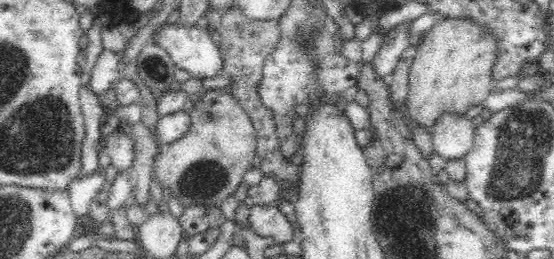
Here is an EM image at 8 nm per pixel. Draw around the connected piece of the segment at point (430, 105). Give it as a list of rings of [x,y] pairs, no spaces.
[[[448,17],[438,21],[421,39],[417,54],[409,65],[409,90],[405,98],[405,111],[409,120],[425,125],[431,130],[436,119],[444,112],[466,113],[471,107],[480,106],[490,95],[494,80],[493,67],[497,60],[499,46],[496,36],[491,34],[489,25],[482,25],[468,17]]]

